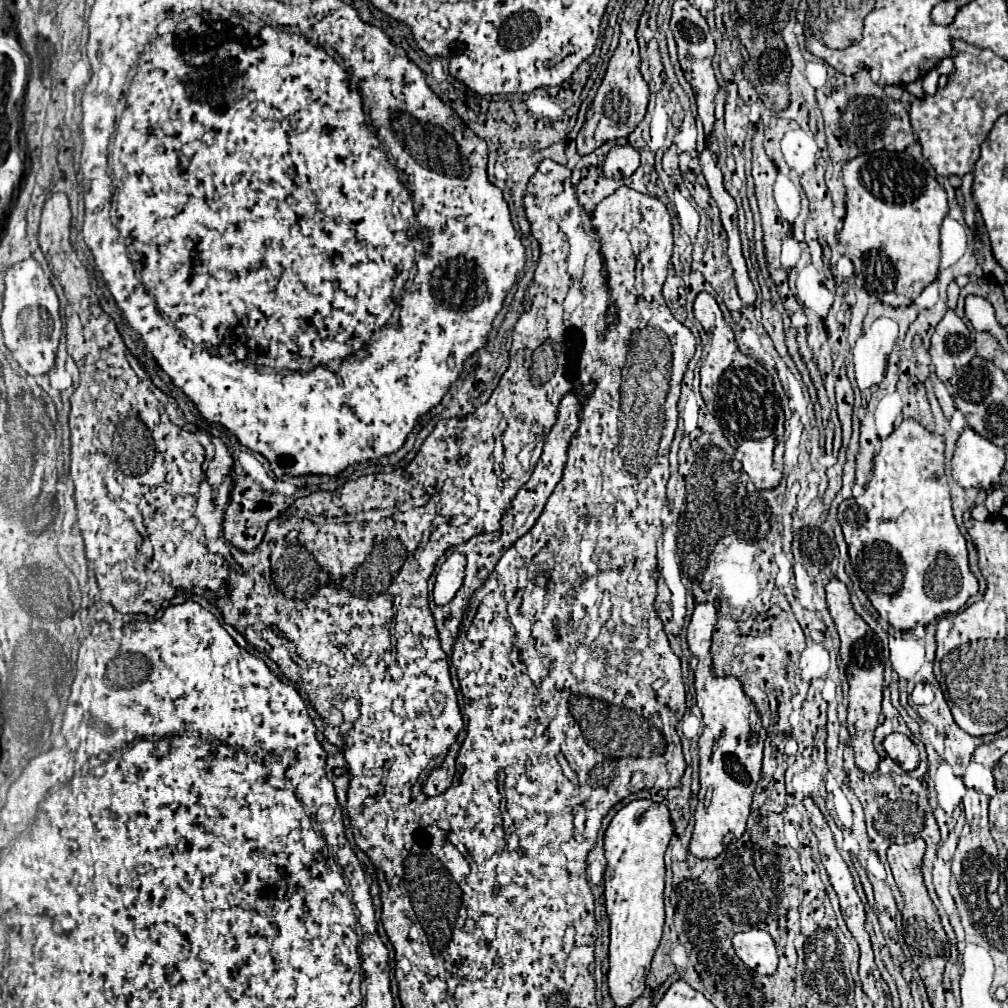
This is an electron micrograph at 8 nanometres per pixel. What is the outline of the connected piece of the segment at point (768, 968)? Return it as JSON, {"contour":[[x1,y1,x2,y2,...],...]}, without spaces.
{"contour":[[748,930,732,938,734,950,746,968,758,974,774,974,778,966,778,954,774,940,766,930]]}

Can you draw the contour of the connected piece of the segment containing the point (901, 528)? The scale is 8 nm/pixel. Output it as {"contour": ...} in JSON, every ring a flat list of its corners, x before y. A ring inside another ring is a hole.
{"contour":[[902,420,902,424,882,440,880,450,874,456,872,480,862,496,844,500,838,508,838,522,860,588,878,614,894,628,910,630,916,624,928,624,946,614,954,614,972,594,978,592,978,582,968,568,966,540,952,516,950,490,944,476,944,436,928,432,916,420],[880,522,896,522,896,530,878,530]]}

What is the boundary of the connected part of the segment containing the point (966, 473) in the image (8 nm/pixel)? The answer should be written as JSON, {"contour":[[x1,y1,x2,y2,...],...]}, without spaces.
{"contour":[[970,426,964,428,956,442,952,456,952,478,962,488,990,488,998,484,998,476,1004,468,1004,448,982,438]]}

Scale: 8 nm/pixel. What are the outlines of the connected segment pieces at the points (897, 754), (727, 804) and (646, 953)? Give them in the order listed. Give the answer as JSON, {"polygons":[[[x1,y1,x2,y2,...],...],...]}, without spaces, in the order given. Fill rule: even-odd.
{"polygons":[[[890,734,882,742,886,754,906,772,918,768,918,750,904,734]],[[702,602,696,604,694,612,692,612,692,620,688,624,688,648,692,652,692,656,698,658,698,666,694,670,696,674,696,704,702,710,704,716,704,732,698,738,698,748,700,748,700,804,706,804,704,810,696,810,694,818,694,832,692,832,692,840,690,840,690,854,694,854,696,858,716,858,724,846,732,840,738,840,744,832,746,832,746,820,750,814,750,806,752,806,752,794,756,788,756,782,760,780,760,768,762,768,762,740,764,740,764,728,760,724,760,716,756,710,756,704,752,702,752,698,744,692,742,684,738,678,734,676,726,676,726,678,716,678,714,670,712,670,712,654,710,654,710,638,712,638,712,630,716,624,716,608,710,602],[750,734,758,734,758,742,754,746,748,744,748,736]],[[644,798,620,808,604,834,604,898,610,918,608,988,616,1006,628,1006,644,992,644,980,660,944,665,922,664,852,672,834,666,804]]]}

